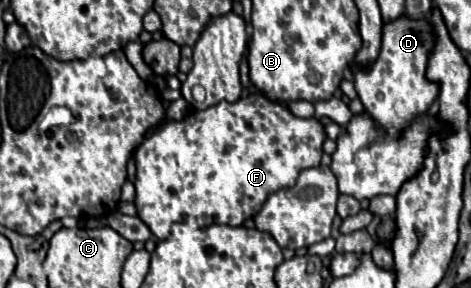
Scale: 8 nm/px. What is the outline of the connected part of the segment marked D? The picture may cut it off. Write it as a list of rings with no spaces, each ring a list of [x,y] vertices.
[[[402,16],[394,22],[384,24],[382,34],[382,50],[376,62],[368,68],[354,68],[354,86],[358,96],[366,108],[366,112],[384,126],[384,130],[392,130],[392,134],[400,134],[416,114],[426,114],[434,100],[438,98],[438,84],[426,78],[428,56],[434,50],[436,38],[432,26],[426,18],[412,20]]]

